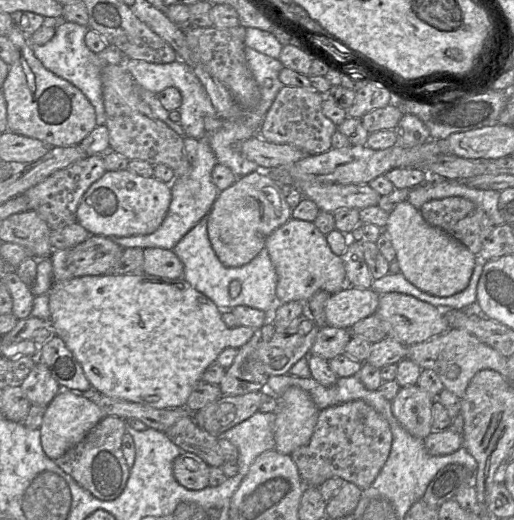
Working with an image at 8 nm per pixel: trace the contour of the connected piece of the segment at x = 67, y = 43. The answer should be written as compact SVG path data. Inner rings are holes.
M65 21L56 28L54 37L45 45L32 46L35 57L43 66L55 75L69 81L82 91L95 108L97 126L105 125L106 113L102 95L101 70L104 63L102 59L93 53L85 44L85 35L90 30L88 26L82 26Z

